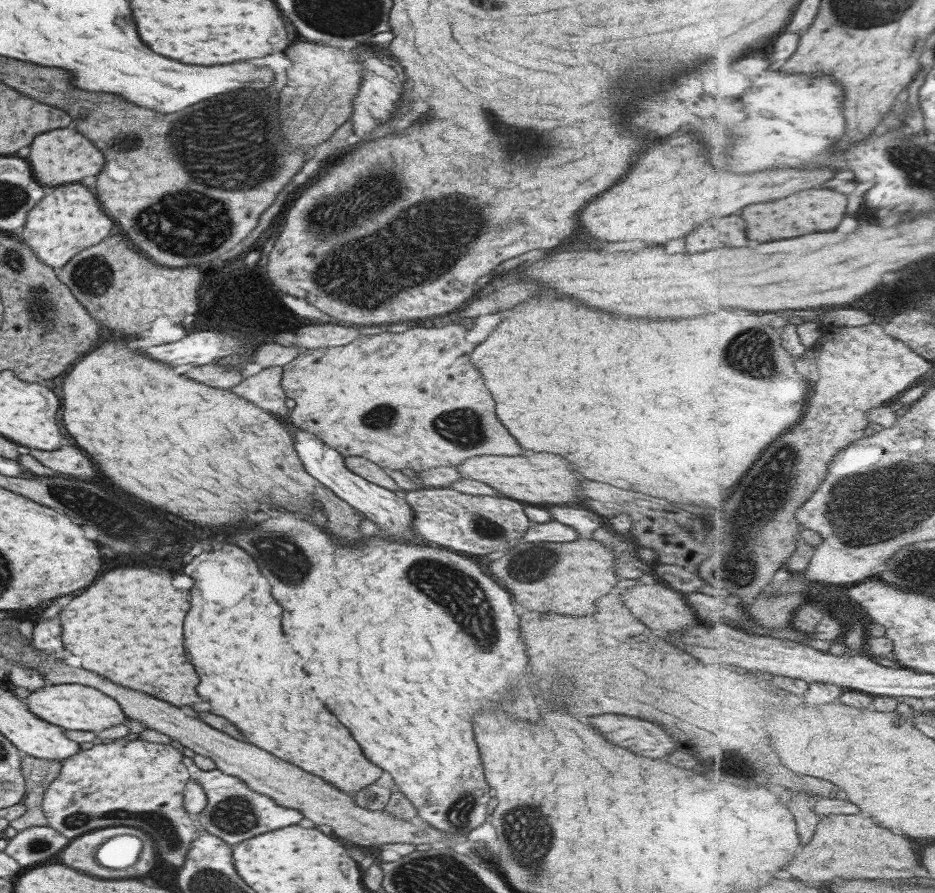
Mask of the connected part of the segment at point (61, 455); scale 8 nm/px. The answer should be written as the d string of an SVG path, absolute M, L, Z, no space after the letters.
M62 446L58 450L30 449L29 453L44 466L59 472L64 476L94 476L96 468L92 466L90 458L84 456L78 448Z

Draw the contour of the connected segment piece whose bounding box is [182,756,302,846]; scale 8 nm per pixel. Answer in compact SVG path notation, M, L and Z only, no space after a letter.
M182 757L182 762L186 765L189 778L198 782L207 796L206 808L199 814L201 826L206 832L221 838L231 846L270 830L298 824L302 820L302 814L298 810L288 810L276 804L269 796L250 790L239 778L224 774L218 769L200 770L190 757Z

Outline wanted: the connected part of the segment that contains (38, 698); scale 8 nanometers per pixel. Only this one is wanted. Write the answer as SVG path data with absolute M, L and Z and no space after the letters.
M47 683L46 686L30 692L30 696L23 701L34 716L66 730L98 733L107 728L122 725L128 720L114 698L109 698L95 688L80 684L51 685Z

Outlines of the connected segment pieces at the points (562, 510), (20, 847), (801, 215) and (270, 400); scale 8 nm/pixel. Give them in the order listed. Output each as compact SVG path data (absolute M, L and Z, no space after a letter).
M543 505L554 521L571 526L582 537L590 537L597 529L607 524L607 519L587 508L574 509L560 505Z
M32 826L9 839L4 852L21 866L32 866L58 854L71 839L49 826Z
M806 190L798 192L790 198L768 202L768 204L758 204L746 208L744 218L750 222L750 238L760 240L760 242L772 242L772 240L782 240L782 238L798 238L810 232L830 232L836 230L848 210L848 196L836 190Z
M283 366L263 368L257 374L242 379L231 391L280 419L286 418L291 409L284 403L287 396L281 385L283 370Z

